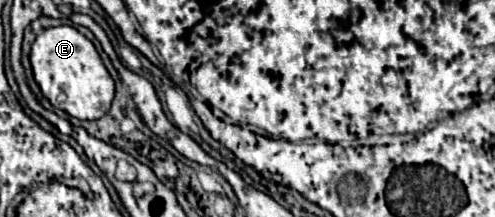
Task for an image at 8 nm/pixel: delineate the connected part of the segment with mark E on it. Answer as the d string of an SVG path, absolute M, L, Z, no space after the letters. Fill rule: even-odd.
M74 26L44 30L32 44L30 62L36 84L54 108L60 108L78 120L98 120L108 114L114 100L114 80L102 64L94 44Z

